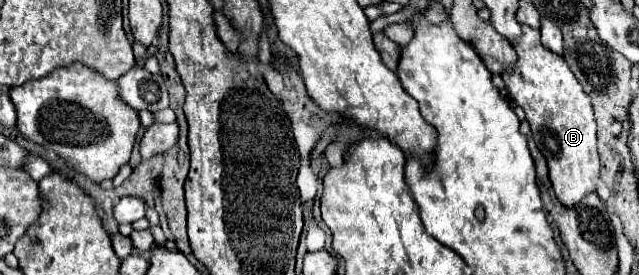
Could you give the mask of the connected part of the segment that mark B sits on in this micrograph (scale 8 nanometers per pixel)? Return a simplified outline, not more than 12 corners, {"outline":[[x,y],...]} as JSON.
{"outline":[[521,27],[503,81],[557,199],[595,191],[597,125],[565,59]]}

